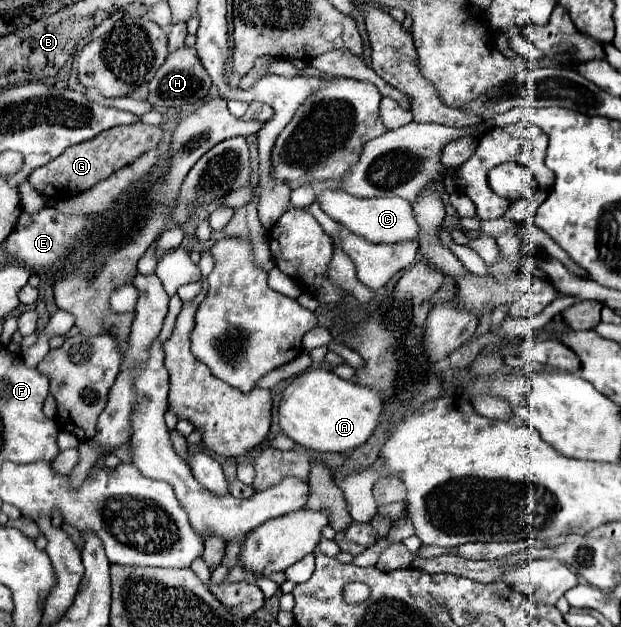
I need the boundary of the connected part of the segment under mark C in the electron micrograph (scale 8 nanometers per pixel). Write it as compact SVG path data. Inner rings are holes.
M322 190L316 196L320 208L350 232L366 238L368 242L400 242L414 240L418 236L418 224L412 214L412 206L402 198L358 198L344 190Z

